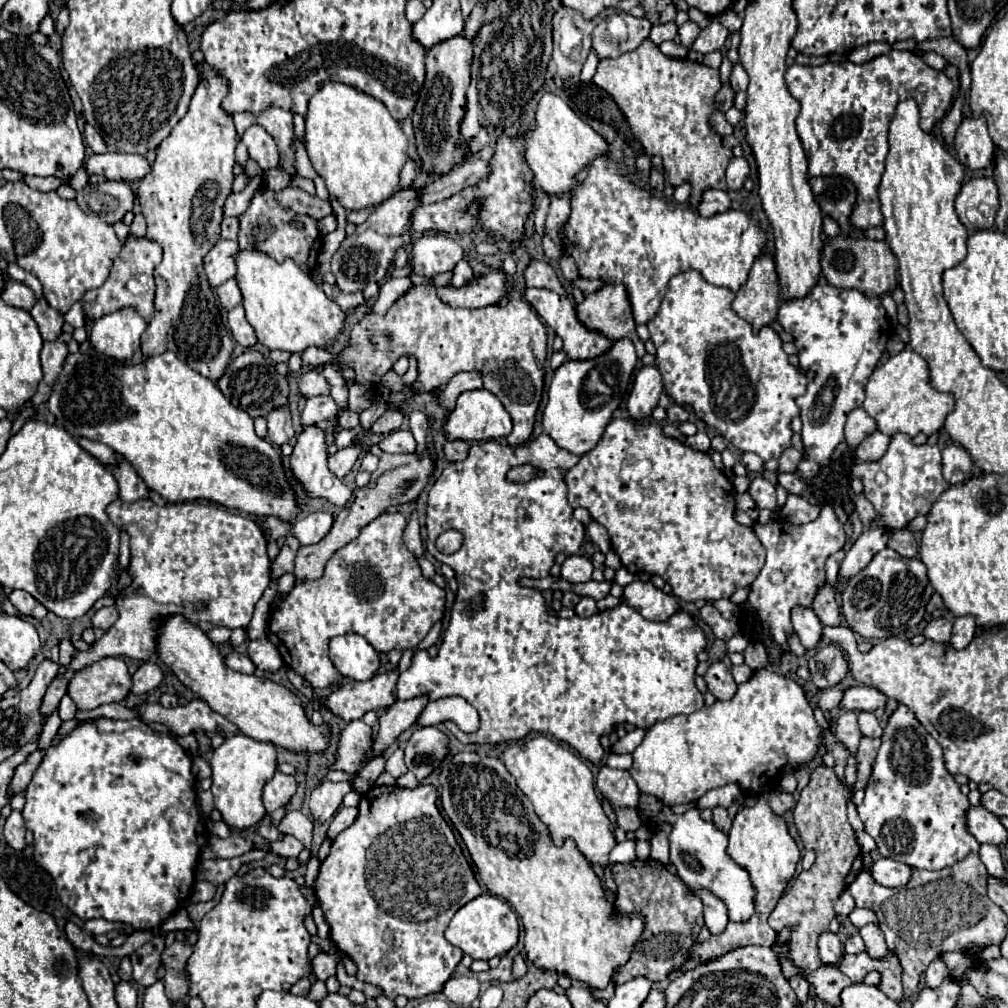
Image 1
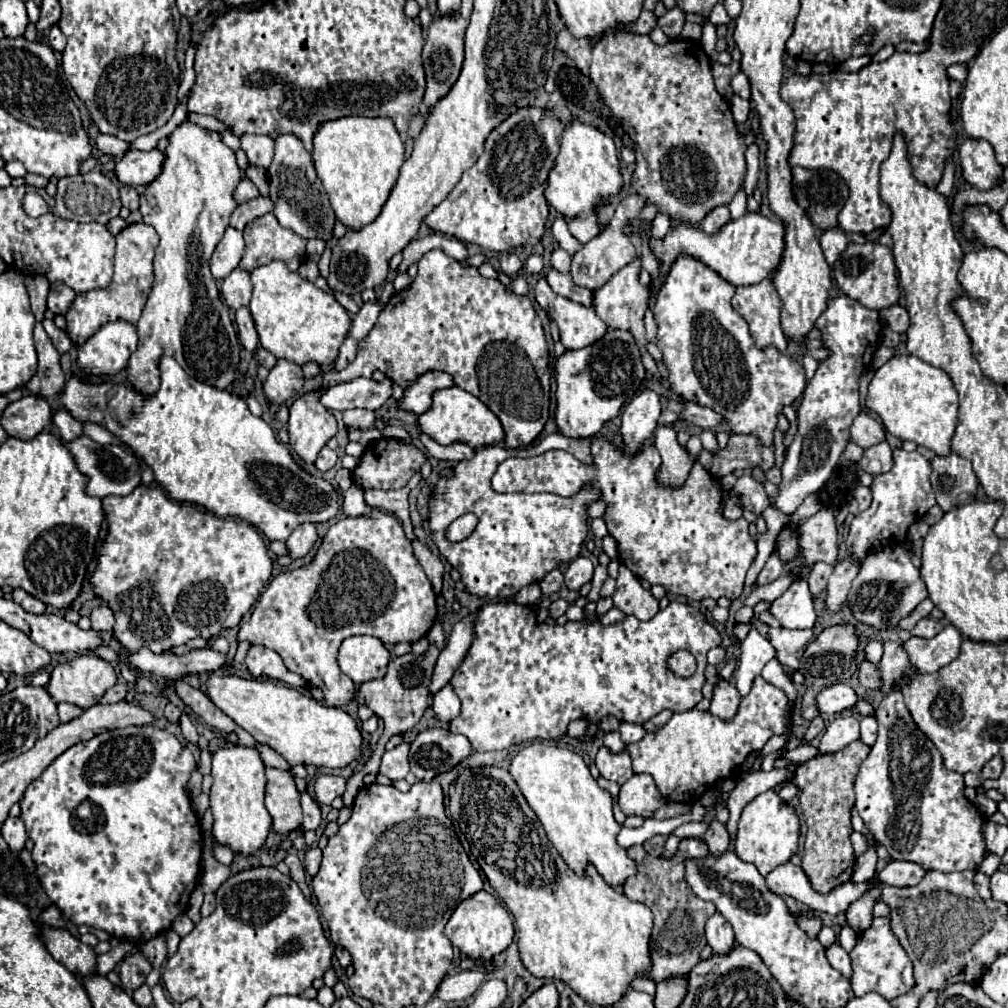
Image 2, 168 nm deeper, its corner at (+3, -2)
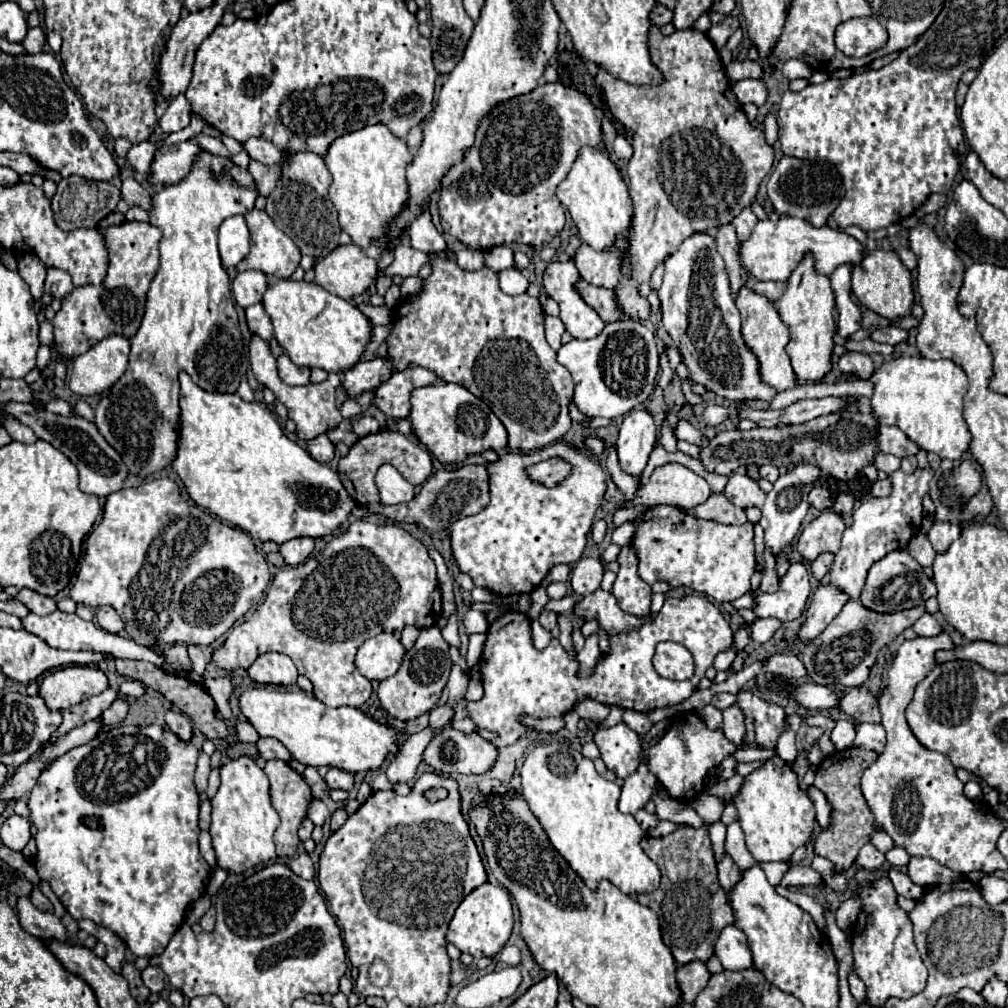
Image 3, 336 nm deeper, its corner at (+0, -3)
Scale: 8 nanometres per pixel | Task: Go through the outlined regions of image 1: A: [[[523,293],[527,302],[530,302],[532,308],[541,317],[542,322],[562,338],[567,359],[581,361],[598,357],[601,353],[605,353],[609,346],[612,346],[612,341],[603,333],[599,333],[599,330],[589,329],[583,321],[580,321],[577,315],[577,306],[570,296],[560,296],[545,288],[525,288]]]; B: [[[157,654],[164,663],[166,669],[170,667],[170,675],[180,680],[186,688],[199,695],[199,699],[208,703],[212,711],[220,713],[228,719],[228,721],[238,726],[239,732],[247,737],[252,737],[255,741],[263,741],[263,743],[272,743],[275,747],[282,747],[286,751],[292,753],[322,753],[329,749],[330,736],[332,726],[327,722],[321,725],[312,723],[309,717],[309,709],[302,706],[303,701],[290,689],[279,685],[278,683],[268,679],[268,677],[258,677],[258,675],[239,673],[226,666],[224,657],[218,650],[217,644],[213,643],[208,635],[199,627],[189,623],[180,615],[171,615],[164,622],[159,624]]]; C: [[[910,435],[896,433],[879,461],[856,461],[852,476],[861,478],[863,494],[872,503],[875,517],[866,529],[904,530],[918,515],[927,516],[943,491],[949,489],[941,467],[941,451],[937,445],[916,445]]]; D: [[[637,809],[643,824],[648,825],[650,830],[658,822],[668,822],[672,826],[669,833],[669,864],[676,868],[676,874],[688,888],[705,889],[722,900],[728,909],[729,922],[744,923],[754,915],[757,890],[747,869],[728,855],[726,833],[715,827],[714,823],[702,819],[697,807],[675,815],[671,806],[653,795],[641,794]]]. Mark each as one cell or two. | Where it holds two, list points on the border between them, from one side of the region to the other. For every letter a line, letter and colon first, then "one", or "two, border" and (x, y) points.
A: one
B: one
C: one
D: one

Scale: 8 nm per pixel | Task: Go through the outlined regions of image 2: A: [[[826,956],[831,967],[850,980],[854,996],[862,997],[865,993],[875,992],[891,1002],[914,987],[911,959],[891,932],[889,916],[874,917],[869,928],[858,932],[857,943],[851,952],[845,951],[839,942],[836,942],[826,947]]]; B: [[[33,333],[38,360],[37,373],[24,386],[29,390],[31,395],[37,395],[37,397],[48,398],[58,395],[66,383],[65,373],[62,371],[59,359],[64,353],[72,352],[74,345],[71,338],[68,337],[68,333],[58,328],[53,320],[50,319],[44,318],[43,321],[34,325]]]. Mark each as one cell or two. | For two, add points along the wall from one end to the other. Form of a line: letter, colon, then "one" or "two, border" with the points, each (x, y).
A: two, border (848, 952), (851, 967), (850, 979)
B: two, border (40, 322), (46, 336), (60, 355)

